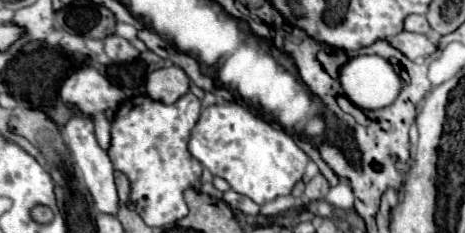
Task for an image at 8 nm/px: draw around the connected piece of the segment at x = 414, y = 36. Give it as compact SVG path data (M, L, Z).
M401 31L395 37L387 37L389 43L399 49L407 59L415 61L415 59L425 59L429 55L433 55L437 51L437 45L433 41L429 41L425 35L421 33L409 33L409 31Z

